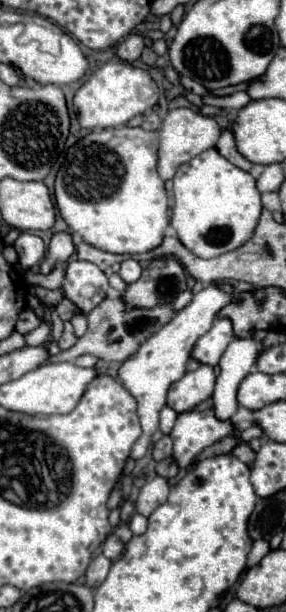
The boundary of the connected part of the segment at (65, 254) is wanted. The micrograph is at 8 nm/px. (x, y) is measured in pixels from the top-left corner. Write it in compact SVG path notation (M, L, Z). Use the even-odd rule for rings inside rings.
M55 232L51 236L49 246L47 246L47 258L43 262L45 268L41 268L41 270L45 270L43 274L47 274L47 270L55 268L55 264L67 262L73 252L75 252L75 246L73 246L71 234L67 234L67 232Z

